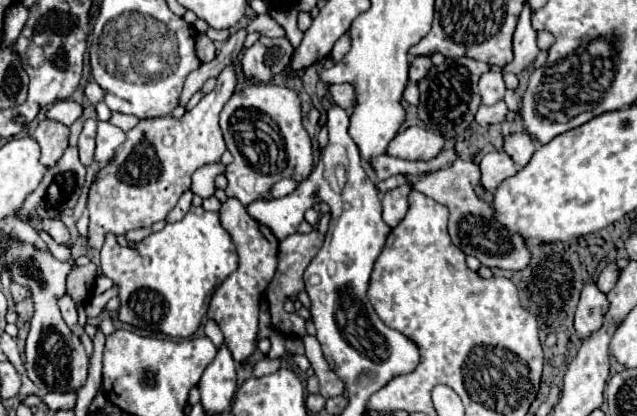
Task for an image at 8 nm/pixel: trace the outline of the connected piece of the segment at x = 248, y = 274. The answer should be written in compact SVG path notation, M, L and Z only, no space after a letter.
M227 199L221 205L221 223L231 233L233 243L237 247L239 255L239 269L229 275L223 285L217 287L217 291L211 297L207 317L213 319L219 329L225 335L225 345L229 347L233 359L237 363L245 361L255 351L257 341L257 315L259 315L259 297L273 279L277 271L277 249L279 239L273 235L273 231L261 223L257 223L253 217L249 217L247 209L237 199Z

